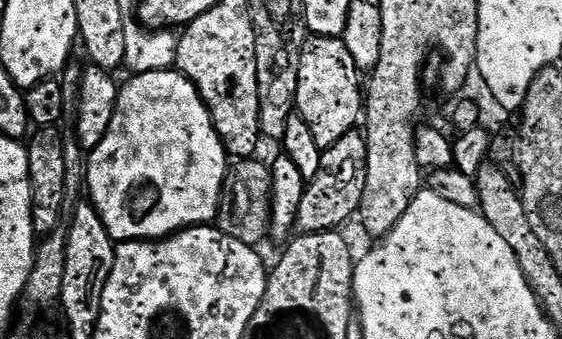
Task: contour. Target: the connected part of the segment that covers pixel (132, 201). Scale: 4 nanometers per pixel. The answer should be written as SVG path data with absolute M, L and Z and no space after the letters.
M163 69L162 71L146 71L129 76L129 81L119 86L116 94L116 106L114 107L114 119L110 119L110 131L106 131L106 139L98 143L96 149L87 154L86 164L88 167L88 179L86 182L86 193L90 203L98 211L102 223L106 223L106 231L112 236L113 242L121 241L143 241L145 239L163 239L179 233L185 227L207 225L217 220L220 212L220 196L224 194L224 179L230 172L230 158L220 142L218 131L212 122L212 116L204 100L198 95L194 83L179 71Z

